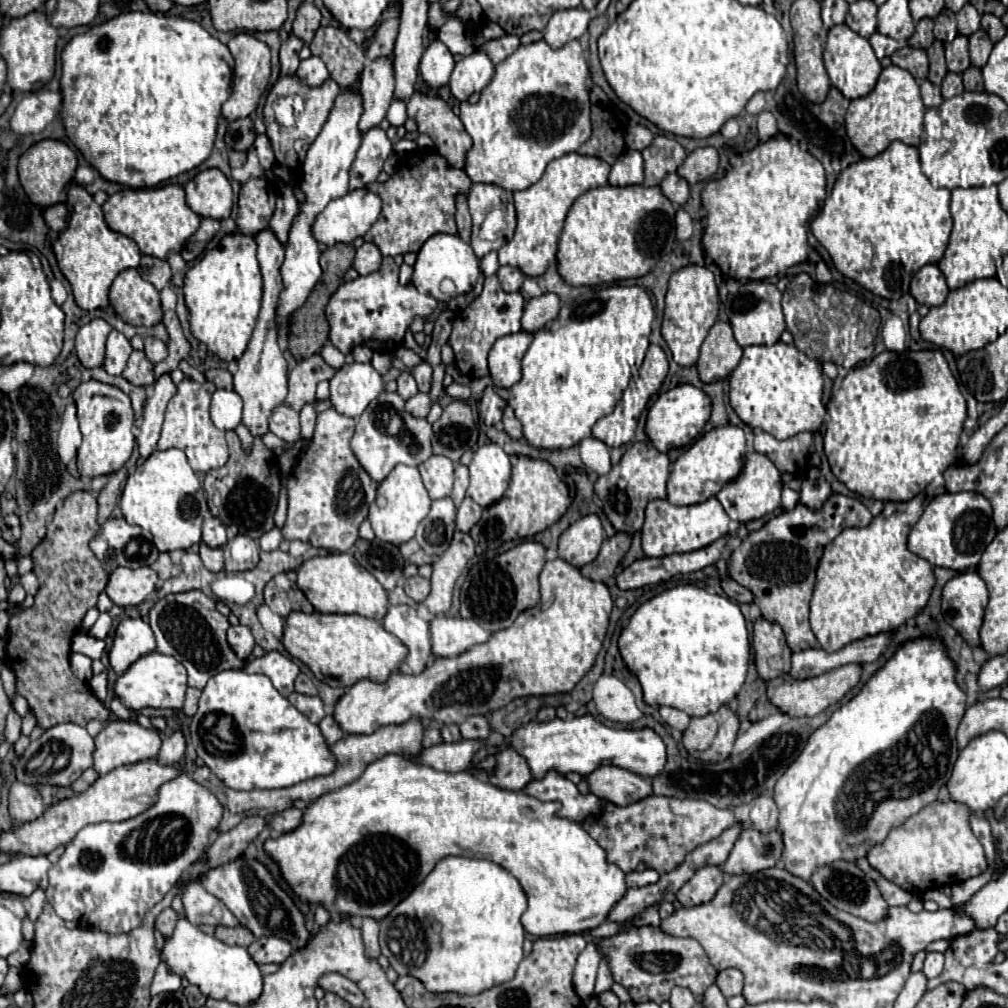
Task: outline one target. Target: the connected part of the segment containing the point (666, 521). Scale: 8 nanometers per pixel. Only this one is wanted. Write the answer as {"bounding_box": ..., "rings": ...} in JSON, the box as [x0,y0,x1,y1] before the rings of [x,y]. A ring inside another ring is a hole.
{"bounding_box":[641,497,729,557],"rings":[[[711,497],[697,505],[679,507],[669,503],[667,499],[653,499],[645,511],[645,525],[641,529],[643,535],[643,551],[647,557],[665,557],[671,553],[687,553],[697,551],[713,541],[725,537],[729,533],[729,515],[717,497]]]}

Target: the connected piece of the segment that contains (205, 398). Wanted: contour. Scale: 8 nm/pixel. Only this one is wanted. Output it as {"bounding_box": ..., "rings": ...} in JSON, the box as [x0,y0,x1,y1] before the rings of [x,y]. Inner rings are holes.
{"bounding_box":[159,377,229,473],"rings":[[[185,377],[177,385],[177,393],[167,405],[163,431],[161,431],[161,437],[159,437],[159,449],[177,447],[177,449],[185,451],[189,465],[195,473],[207,473],[211,469],[217,469],[217,467],[225,465],[225,461],[229,457],[225,433],[219,431],[209,417],[209,405],[211,405],[213,391],[215,391],[215,385],[211,381],[197,383],[189,377]]]}

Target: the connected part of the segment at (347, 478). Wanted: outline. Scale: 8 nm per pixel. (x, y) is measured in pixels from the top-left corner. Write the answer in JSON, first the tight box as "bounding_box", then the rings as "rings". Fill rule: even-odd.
{"bounding_box":[285,407,377,553],"rings":[[[333,407],[319,413],[311,447],[301,457],[297,469],[287,479],[287,523],[285,541],[305,541],[331,553],[345,553],[359,539],[359,525],[367,519],[367,509],[375,499],[377,483],[355,459],[349,441],[355,421],[337,413]]]}

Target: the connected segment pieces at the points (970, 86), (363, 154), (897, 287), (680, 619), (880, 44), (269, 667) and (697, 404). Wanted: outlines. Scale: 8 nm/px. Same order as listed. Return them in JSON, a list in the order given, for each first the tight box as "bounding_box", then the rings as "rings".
[{"bounding_box":[961,67,983,91],"rings":[[[969,67],[961,73],[963,77],[963,85],[967,91],[983,91],[983,77],[981,77],[981,69],[979,67]]]},{"bounding_box":[349,127,393,189],"rings":[[[373,127],[363,135],[361,147],[357,151],[357,157],[353,161],[353,167],[349,171],[349,189],[361,189],[373,181],[377,181],[385,159],[393,151],[391,141],[387,139],[385,131],[381,127]]]},{"bounding_box":[811,141,953,299],"rings":[[[893,141],[883,153],[841,171],[811,231],[843,275],[879,297],[899,299],[923,265],[943,257],[953,229],[949,199],[949,189],[935,189],[923,175],[917,147]]]},{"bounding_box":[619,585,751,717],"rings":[[[695,585],[667,589],[643,603],[623,629],[619,637],[619,651],[627,667],[639,677],[647,705],[669,705],[685,711],[689,717],[703,717],[707,713],[715,713],[723,705],[729,705],[745,683],[751,659],[749,631],[739,605],[729,597],[707,593]]]},{"bounding_box":[869,31,901,59],"rings":[[[875,31],[875,33],[869,37],[869,41],[871,41],[871,47],[873,47],[873,51],[875,51],[875,55],[877,55],[879,59],[889,57],[891,53],[895,53],[895,51],[901,47],[899,41],[895,41],[895,39],[887,37],[887,35],[881,35],[879,31]]]},{"bounding_box":[243,651,299,697],"rings":[[[269,651],[259,659],[247,661],[243,671],[267,675],[271,679],[273,687],[283,697],[289,697],[293,693],[293,683],[295,683],[295,677],[299,675],[299,667],[289,657],[281,655],[279,651]]]},{"bounding_box":[645,383,711,453],"rings":[[[689,383],[677,385],[665,393],[661,393],[657,397],[657,401],[651,405],[649,413],[647,413],[647,425],[645,425],[645,433],[649,437],[649,441],[661,451],[667,453],[669,449],[675,447],[683,447],[689,445],[705,427],[707,419],[711,415],[711,399],[709,395]]]}]

